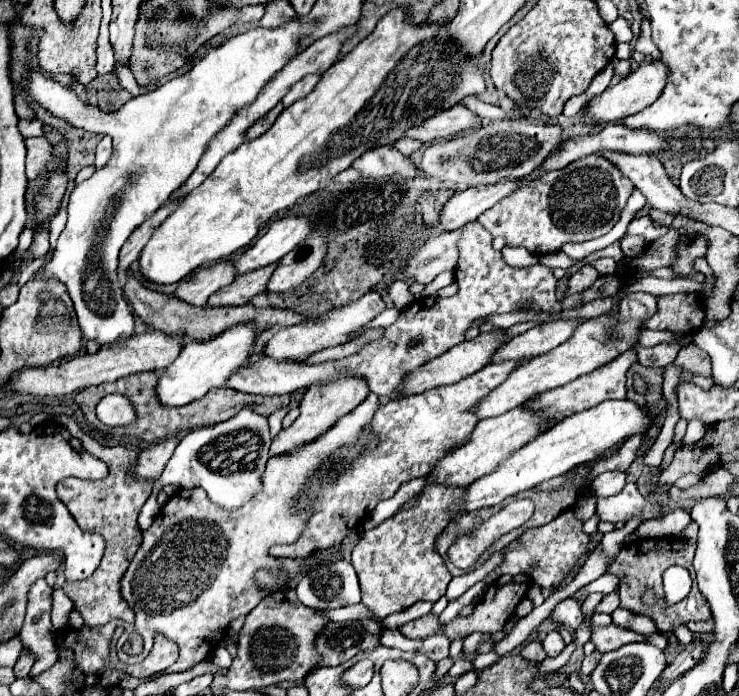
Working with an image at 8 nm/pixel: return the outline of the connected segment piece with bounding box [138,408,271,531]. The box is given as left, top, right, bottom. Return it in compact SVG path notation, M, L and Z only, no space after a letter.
M243 408L229 422L221 422L215 426L195 428L183 436L179 442L173 460L169 460L161 478L155 481L153 492L144 504L138 517L142 531L147 530L161 511L157 503L157 494L163 486L173 484L177 488L205 488L209 498L223 508L239 508L249 502L261 490L261 472L269 460L269 424L267 416L253 412L251 408Z

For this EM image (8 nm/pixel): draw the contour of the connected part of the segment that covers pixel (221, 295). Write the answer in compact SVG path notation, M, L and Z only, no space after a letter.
M269 264L269 268L259 268L253 270L245 276L239 276L233 280L233 284L217 290L213 296L209 296L207 306L243 306L249 304L249 300L263 292L263 288L267 286L269 276L273 274L275 264Z

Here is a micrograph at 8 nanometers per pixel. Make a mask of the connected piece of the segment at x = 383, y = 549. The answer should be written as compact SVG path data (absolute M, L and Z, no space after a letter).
M441 484L427 486L419 498L419 504L409 510L397 512L393 518L381 522L373 530L365 530L359 544L353 548L351 564L357 570L363 604L377 616L387 618L393 612L401 612L417 600L437 602L451 582L451 574L445 568L441 556L435 550L437 534L449 522L449 506L461 500L463 488L445 488Z

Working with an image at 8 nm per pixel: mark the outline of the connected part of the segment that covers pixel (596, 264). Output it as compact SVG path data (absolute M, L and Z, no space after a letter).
M609 257L595 260L591 265L598 271L599 276L613 275L616 271L616 262Z

